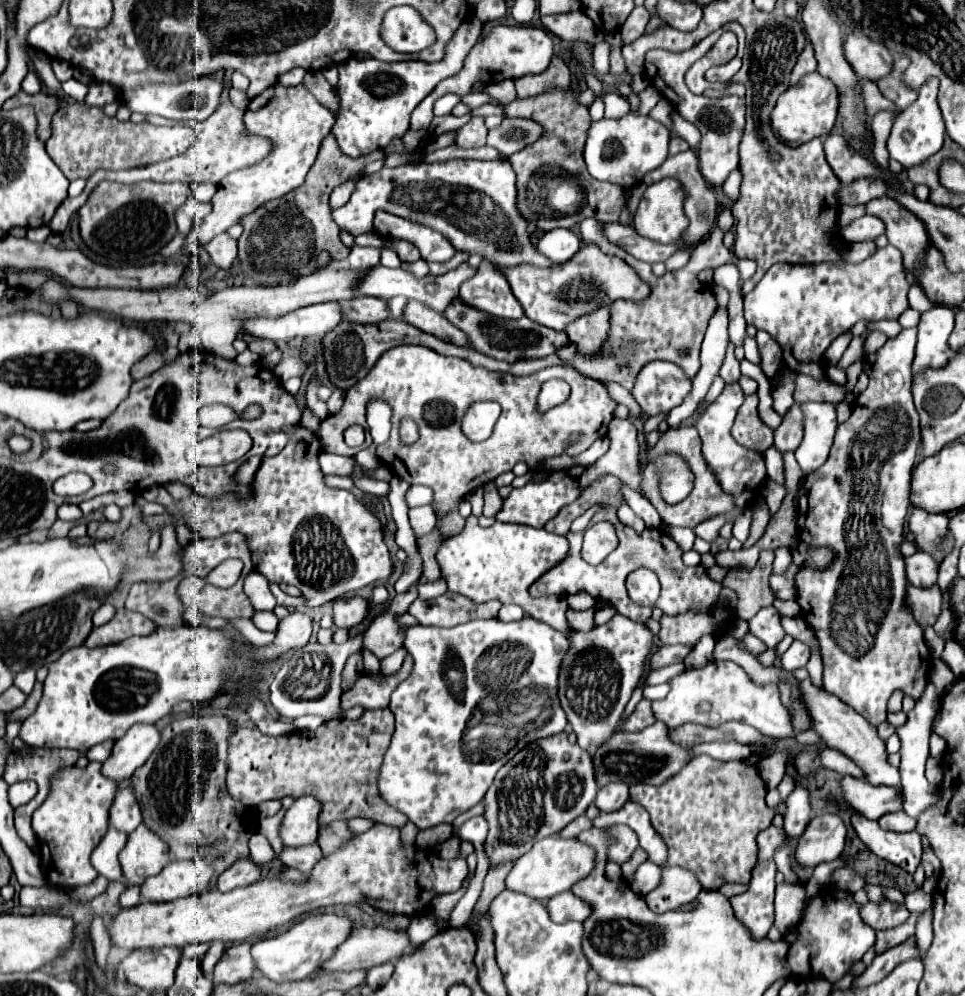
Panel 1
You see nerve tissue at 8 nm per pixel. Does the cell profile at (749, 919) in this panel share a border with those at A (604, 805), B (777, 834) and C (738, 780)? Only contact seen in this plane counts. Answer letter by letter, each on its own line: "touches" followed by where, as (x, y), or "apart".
A: apart
B: touches (765, 860)
C: touches (751, 871)

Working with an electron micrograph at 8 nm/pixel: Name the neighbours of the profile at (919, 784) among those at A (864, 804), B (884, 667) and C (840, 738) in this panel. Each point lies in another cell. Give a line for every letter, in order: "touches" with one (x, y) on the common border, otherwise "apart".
A: touches (902, 802)
B: touches (923, 690)
C: touches (900, 780)

